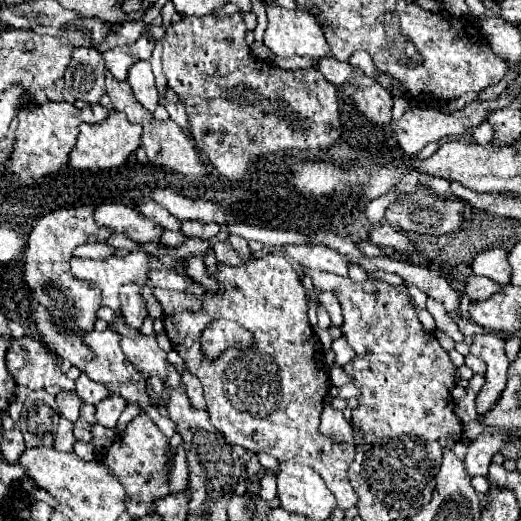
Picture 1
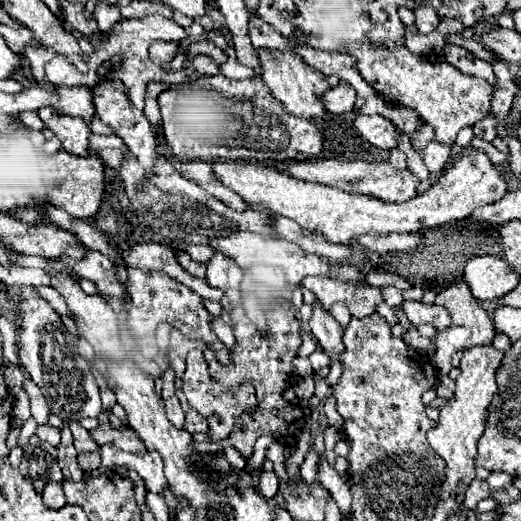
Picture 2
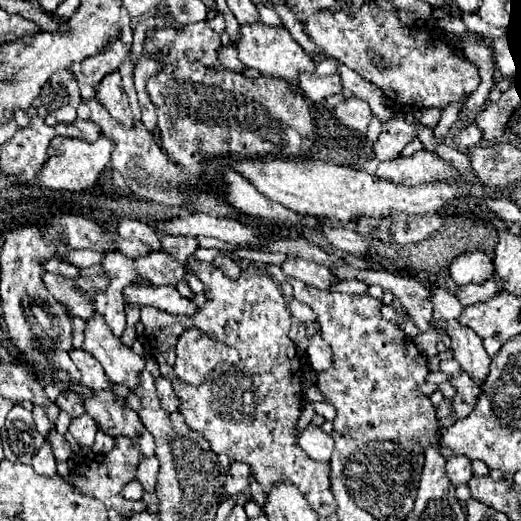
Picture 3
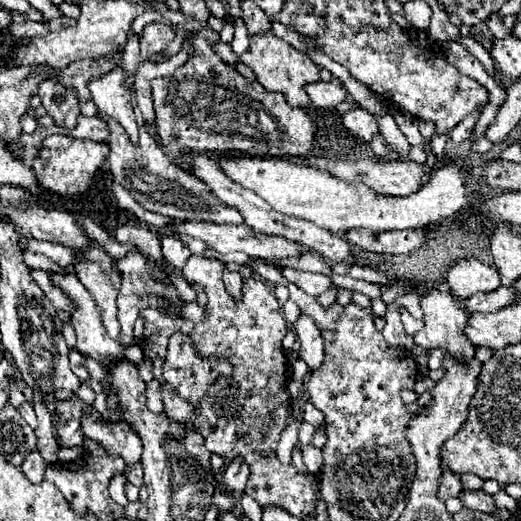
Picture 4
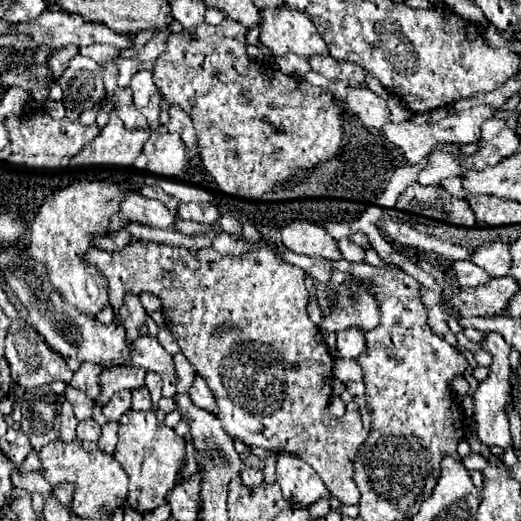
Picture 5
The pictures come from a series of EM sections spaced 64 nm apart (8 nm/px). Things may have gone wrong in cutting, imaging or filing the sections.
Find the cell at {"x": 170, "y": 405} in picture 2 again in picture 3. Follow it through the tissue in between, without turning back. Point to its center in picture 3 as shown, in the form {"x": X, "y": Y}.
{"x": 168, "y": 403}

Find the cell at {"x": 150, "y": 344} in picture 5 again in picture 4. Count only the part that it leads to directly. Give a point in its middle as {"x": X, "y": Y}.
{"x": 92, "y": 339}

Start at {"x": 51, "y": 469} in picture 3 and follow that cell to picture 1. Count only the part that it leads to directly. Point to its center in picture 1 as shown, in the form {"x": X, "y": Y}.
{"x": 64, "y": 444}

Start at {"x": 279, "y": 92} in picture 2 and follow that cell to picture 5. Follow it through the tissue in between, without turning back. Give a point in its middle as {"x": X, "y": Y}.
{"x": 291, "y": 31}

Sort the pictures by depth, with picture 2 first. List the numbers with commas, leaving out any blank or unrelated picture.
2, 4, 3, 1, 5

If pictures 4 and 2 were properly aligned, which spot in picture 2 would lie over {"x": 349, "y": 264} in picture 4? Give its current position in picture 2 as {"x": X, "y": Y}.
{"x": 365, "y": 269}

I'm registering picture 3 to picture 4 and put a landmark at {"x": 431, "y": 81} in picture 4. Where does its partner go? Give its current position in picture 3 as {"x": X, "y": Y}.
{"x": 429, "y": 72}

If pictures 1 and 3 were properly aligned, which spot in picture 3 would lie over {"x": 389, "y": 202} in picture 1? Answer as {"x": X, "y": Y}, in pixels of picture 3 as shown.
{"x": 366, "y": 211}

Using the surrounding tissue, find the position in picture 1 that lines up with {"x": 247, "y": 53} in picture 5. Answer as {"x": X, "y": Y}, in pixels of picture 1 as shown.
{"x": 247, "y": 50}

